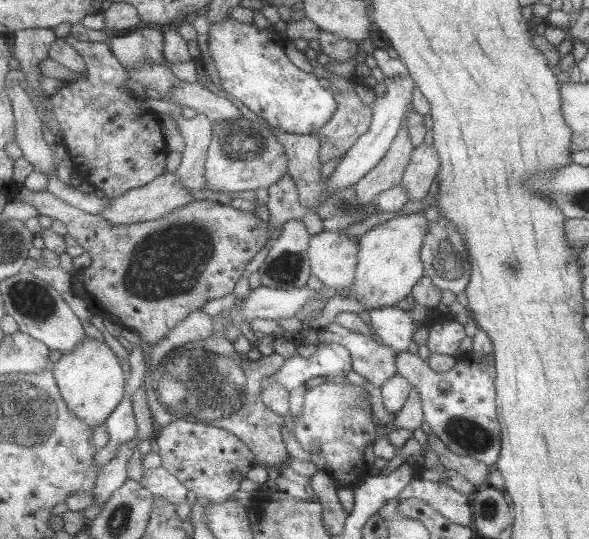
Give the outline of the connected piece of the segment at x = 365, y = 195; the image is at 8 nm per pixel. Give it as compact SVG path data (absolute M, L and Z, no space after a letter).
M405 114L396 137L379 163L369 170L355 185L355 195L359 205L373 202L384 190L400 184L406 165L413 150L406 132Z

